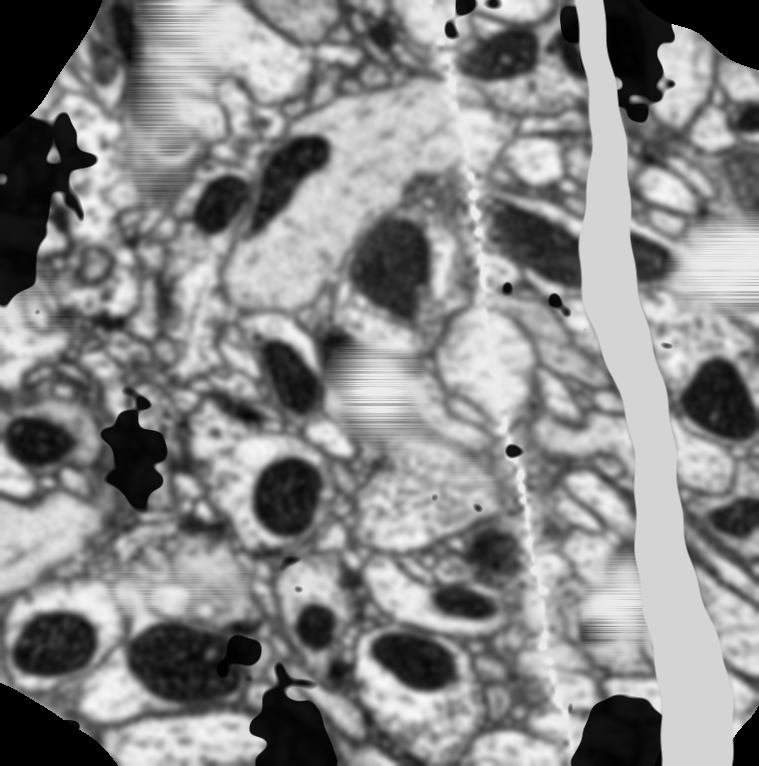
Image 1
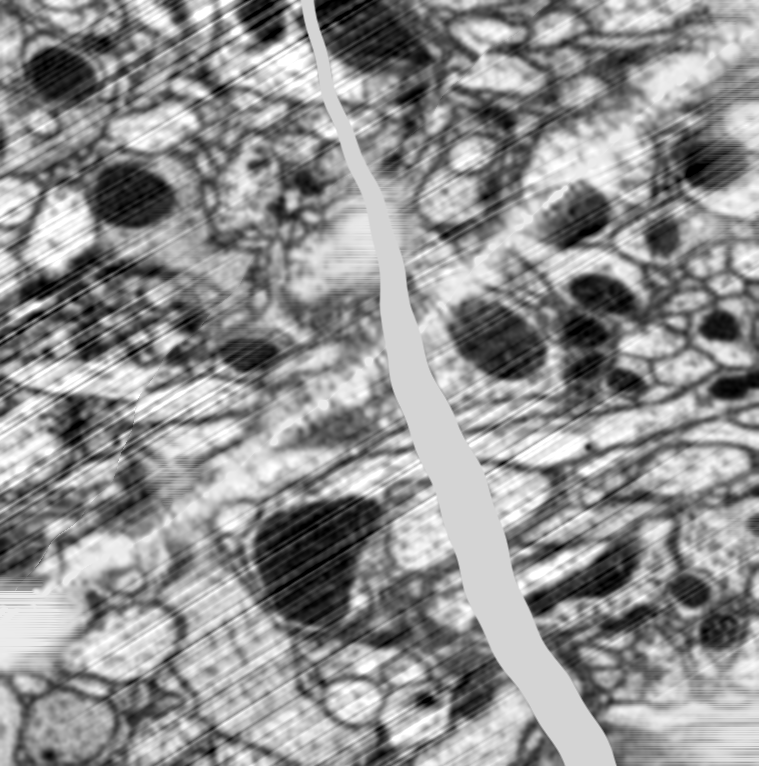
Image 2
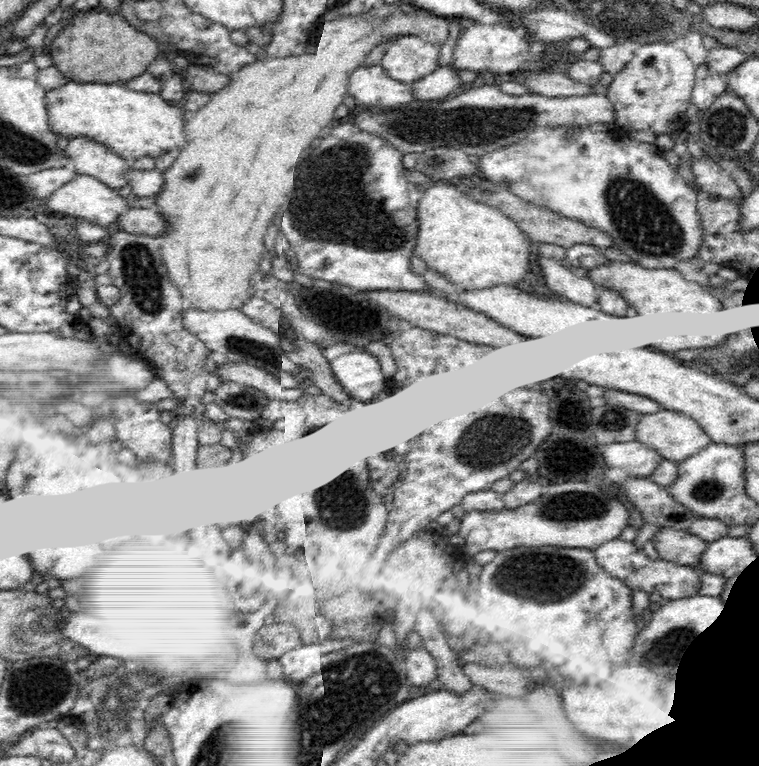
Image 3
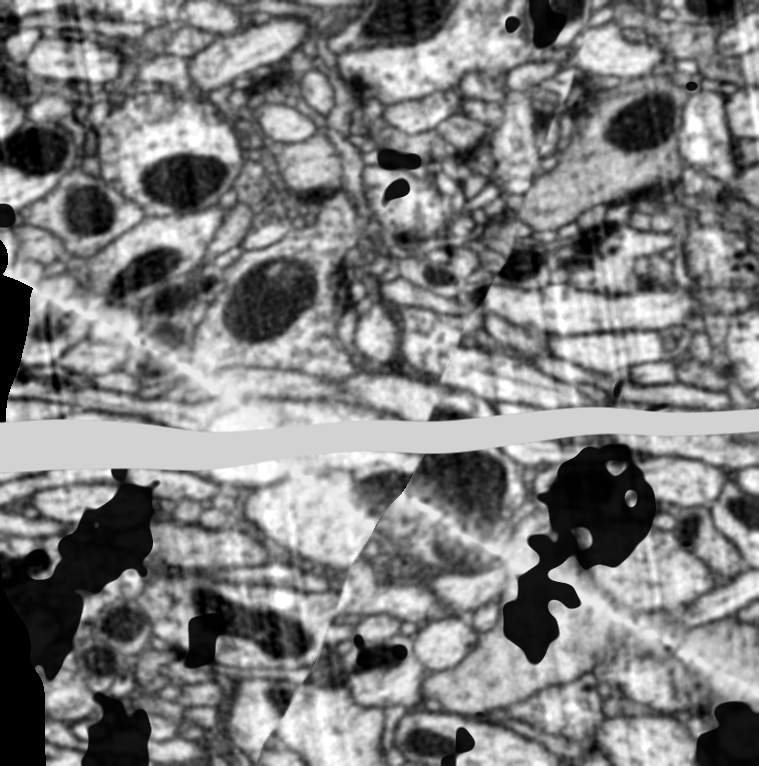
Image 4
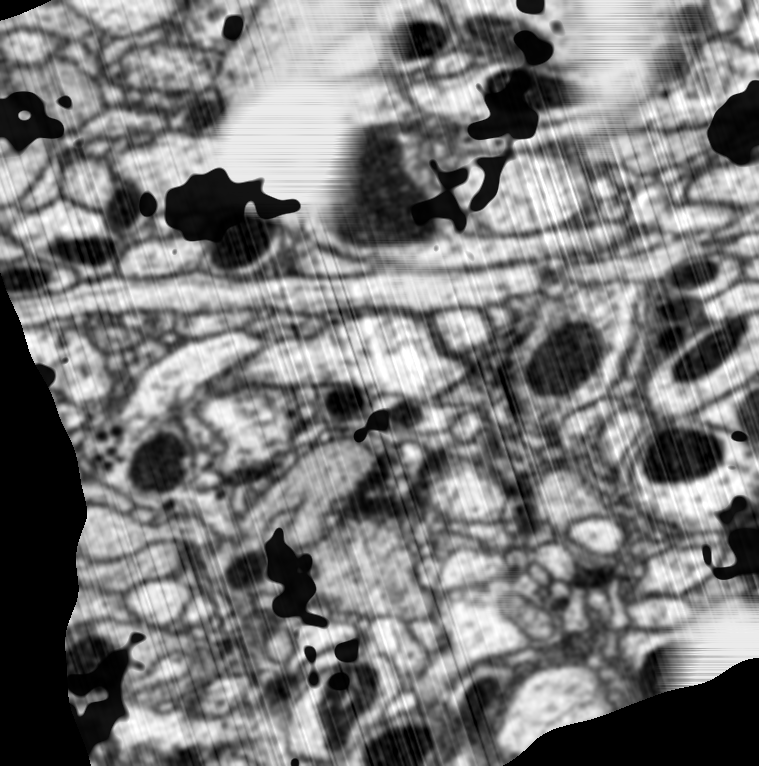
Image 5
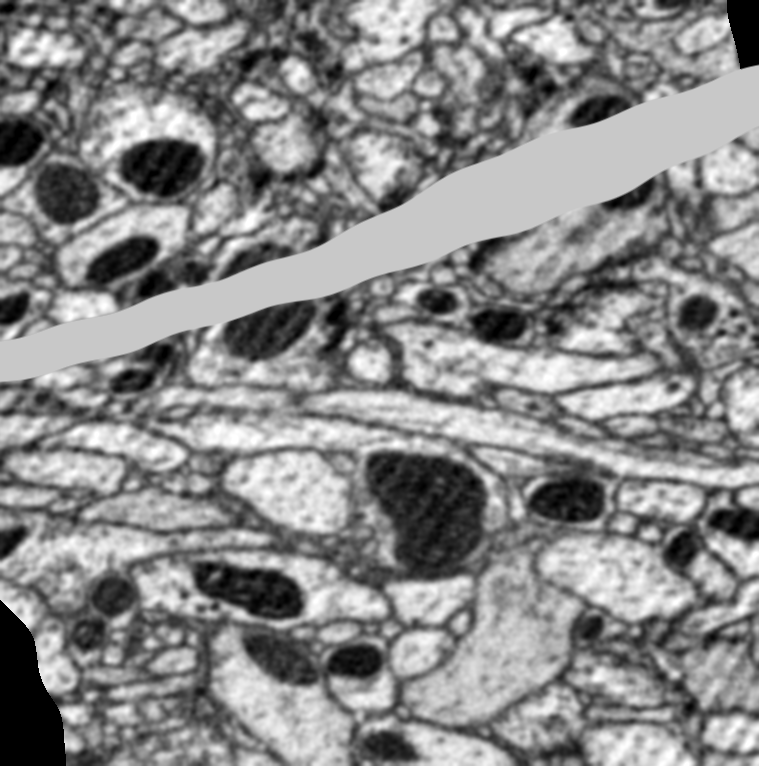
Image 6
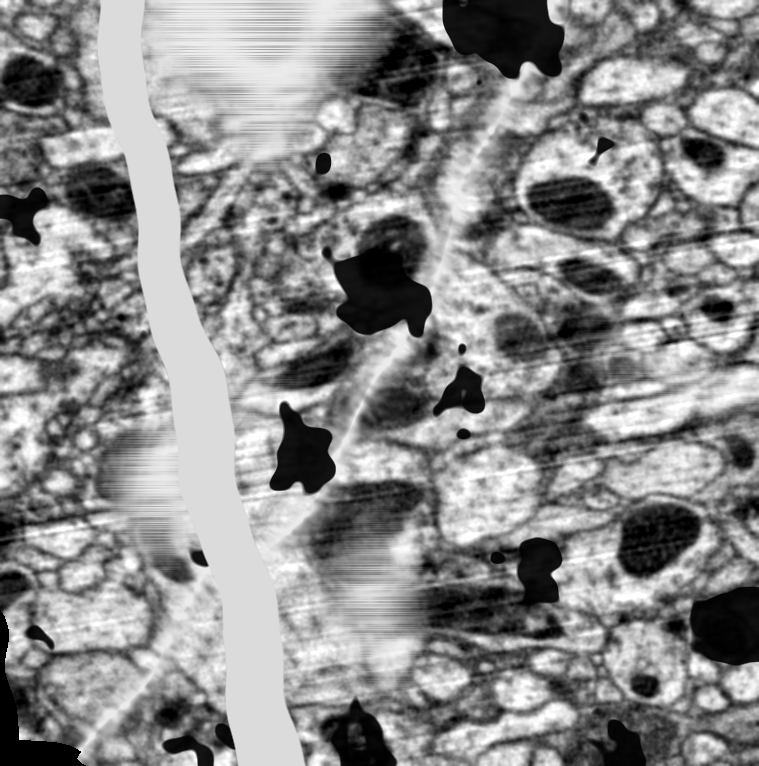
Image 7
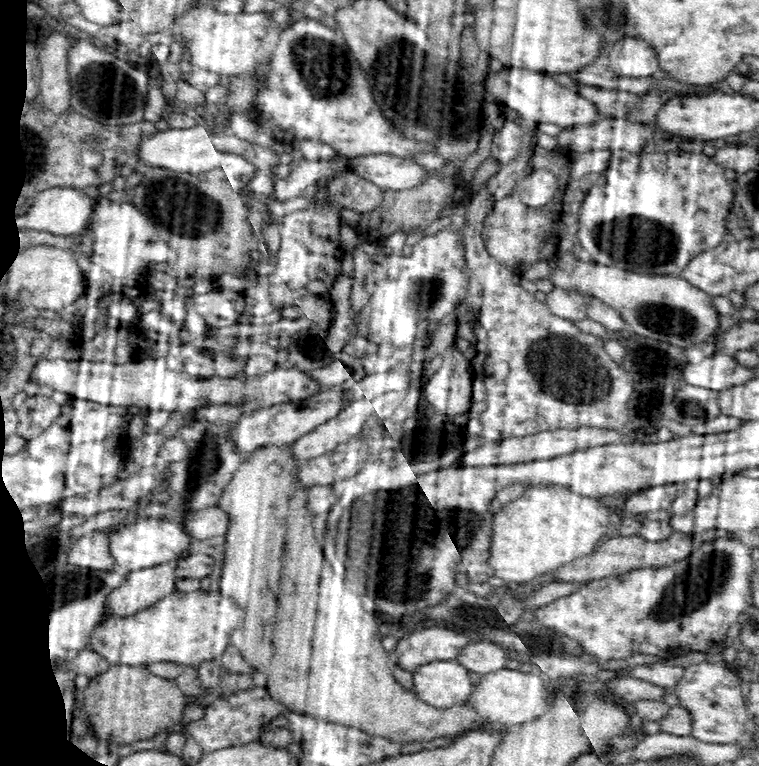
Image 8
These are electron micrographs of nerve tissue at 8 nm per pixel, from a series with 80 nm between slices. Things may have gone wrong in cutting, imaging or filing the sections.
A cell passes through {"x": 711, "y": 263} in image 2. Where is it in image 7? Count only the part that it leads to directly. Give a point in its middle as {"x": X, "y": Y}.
{"x": 686, "y": 259}

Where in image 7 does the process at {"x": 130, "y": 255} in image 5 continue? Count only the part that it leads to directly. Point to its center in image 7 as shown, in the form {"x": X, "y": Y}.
{"x": 64, "y": 540}

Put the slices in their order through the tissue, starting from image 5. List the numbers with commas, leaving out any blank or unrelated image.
5, 6, 4, 2, 8, 3, 7, 1

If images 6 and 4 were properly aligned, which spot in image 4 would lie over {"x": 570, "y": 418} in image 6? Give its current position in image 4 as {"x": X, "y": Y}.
{"x": 581, "y": 369}

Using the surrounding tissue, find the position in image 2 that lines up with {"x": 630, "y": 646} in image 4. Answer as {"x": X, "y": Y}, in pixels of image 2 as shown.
{"x": 179, "y": 707}

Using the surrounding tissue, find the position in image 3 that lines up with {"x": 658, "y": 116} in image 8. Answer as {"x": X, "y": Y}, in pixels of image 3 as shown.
{"x": 573, "y": 710}

